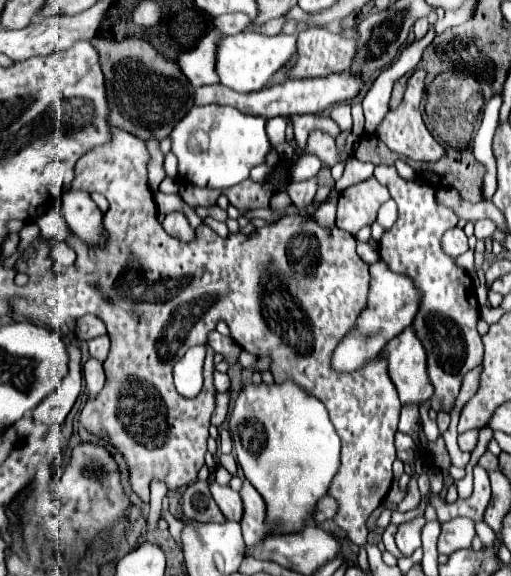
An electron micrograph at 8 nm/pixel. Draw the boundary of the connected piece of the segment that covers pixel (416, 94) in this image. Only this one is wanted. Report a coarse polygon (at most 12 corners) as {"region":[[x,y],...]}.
{"region":[[426,71],[408,79],[402,103],[376,137],[402,157],[438,161],[444,147],[420,113]]}

